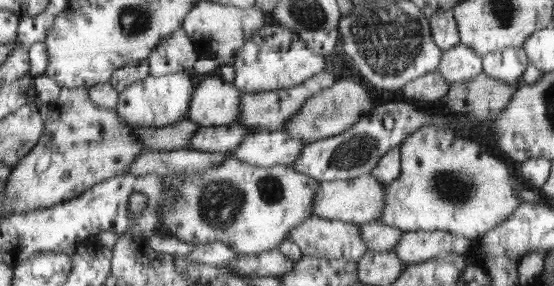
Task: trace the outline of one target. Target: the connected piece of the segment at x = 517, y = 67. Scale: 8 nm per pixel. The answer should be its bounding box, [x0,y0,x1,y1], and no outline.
[482,47,530,84]

